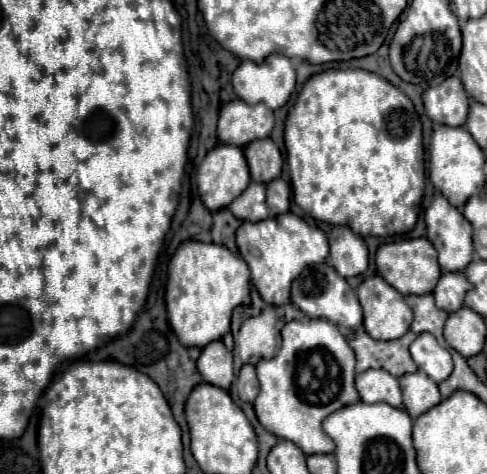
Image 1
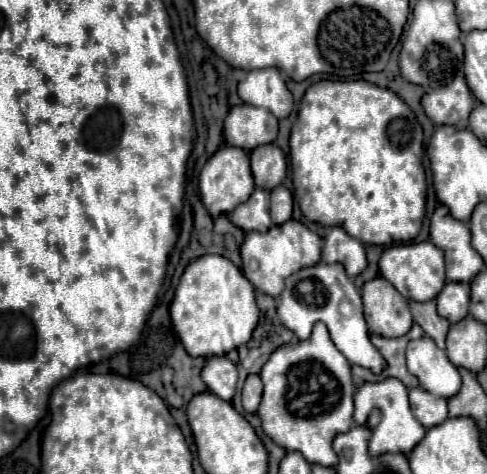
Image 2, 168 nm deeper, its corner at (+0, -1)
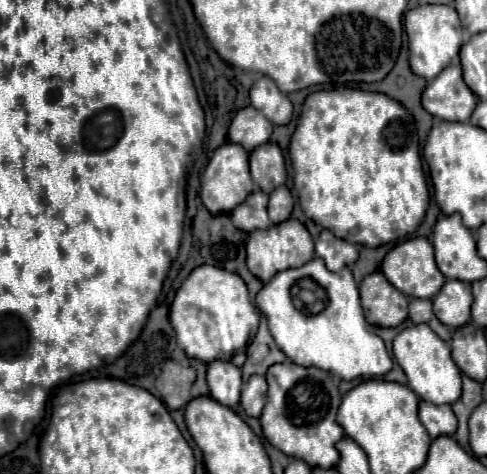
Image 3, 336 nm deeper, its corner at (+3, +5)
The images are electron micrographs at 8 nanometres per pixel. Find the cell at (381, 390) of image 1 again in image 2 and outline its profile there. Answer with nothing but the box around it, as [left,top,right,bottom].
[353,378,425,458]

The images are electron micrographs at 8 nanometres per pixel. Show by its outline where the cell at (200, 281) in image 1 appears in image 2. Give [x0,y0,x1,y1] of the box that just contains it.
[169,254,259,358]

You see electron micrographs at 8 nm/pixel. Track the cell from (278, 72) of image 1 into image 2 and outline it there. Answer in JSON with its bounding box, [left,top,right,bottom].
[239,68,293,118]

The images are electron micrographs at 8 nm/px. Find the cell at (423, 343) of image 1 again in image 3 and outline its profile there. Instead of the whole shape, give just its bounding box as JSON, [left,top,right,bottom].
[394,324,462,404]

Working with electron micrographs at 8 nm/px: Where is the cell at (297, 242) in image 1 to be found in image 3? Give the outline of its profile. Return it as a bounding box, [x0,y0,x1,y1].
[246,218,314,284]

